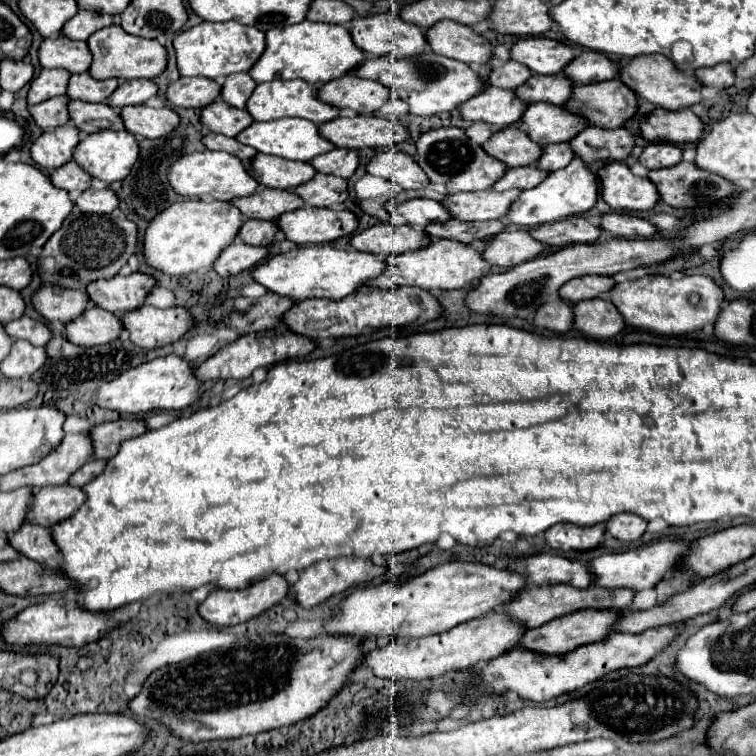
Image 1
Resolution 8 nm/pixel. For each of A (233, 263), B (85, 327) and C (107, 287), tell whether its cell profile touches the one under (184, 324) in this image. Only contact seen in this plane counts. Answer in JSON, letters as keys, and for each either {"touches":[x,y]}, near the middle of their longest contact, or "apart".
{"A":"apart","B":{"touches":[122,325]},"C":{"touches":[131,310]}}

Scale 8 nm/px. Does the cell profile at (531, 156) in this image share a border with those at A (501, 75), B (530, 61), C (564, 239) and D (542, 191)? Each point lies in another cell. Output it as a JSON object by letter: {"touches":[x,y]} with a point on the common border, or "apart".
{"A":"apart","B":"apart","C":"apart","D":"apart"}

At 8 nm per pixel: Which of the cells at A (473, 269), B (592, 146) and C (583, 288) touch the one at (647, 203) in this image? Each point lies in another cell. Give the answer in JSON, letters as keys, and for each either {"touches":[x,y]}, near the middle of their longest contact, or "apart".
{"A":"apart","B":{"touches":[614,160]},"C":"apart"}

